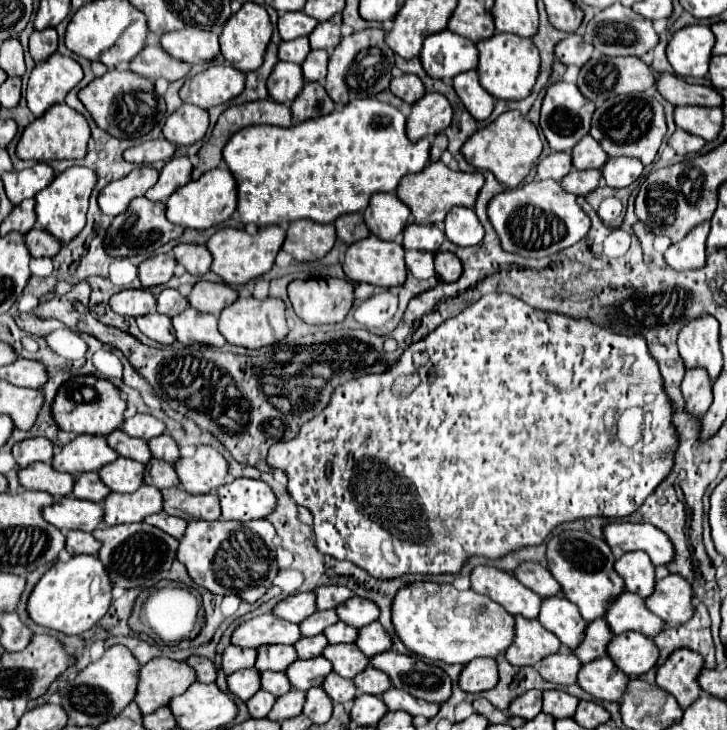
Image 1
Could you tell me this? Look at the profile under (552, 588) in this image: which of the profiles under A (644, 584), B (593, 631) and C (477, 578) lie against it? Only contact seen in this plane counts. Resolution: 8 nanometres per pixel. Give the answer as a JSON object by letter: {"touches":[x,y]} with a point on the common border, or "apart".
{"A":"apart","B":"apart","C":{"touches":[528,588]}}

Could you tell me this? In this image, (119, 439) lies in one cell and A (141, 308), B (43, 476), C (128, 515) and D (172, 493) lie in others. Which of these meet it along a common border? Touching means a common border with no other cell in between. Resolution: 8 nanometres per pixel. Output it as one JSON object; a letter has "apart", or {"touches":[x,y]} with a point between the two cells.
{"A":"apart","B":"apart","C":"apart","D":"apart"}

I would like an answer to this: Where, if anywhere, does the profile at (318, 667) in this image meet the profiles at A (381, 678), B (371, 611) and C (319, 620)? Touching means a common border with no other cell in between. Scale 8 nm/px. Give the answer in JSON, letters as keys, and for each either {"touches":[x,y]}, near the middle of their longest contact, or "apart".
{"A":"apart","B":"apart","C":"apart"}

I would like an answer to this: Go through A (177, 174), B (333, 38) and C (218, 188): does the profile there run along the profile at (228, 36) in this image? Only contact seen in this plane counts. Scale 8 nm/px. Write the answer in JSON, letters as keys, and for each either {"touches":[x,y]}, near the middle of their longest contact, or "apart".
{"A":"apart","B":"apart","C":"apart"}

